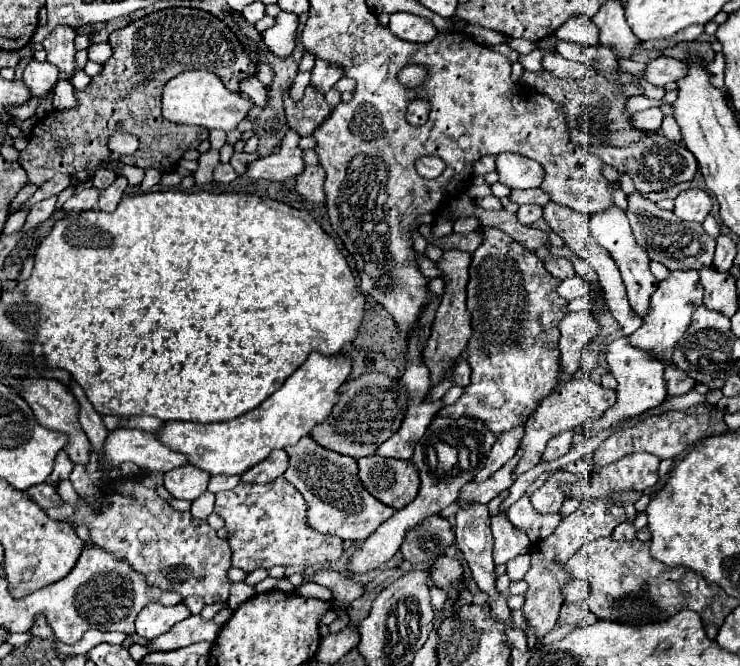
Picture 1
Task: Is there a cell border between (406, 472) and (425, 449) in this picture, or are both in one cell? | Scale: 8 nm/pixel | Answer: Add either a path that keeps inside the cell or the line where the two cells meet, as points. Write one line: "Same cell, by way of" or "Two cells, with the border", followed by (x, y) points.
Two cells, with the border (397, 511), (413, 502), (416, 496), (418, 496), (420, 489), (419, 472), (411, 460)

